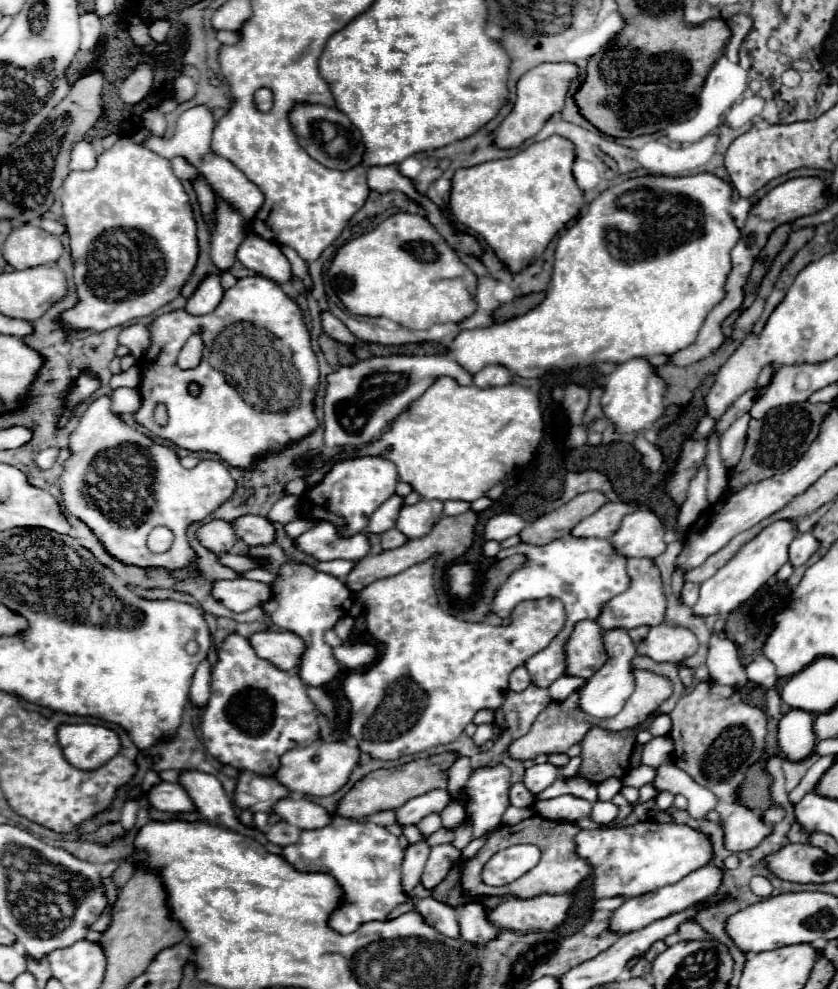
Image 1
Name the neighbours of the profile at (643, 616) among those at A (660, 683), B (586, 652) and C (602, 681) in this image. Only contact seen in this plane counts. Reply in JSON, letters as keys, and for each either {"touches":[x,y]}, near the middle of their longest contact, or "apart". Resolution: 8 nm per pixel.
{"A":"apart","B":{"touches":[599,626]},"C":{"touches":[616,629]}}

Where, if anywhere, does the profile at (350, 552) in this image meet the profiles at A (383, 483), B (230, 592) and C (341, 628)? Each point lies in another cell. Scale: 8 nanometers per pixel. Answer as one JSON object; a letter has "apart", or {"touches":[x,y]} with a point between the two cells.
{"A":{"touches":[337,530]},"B":"apart","C":"apart"}

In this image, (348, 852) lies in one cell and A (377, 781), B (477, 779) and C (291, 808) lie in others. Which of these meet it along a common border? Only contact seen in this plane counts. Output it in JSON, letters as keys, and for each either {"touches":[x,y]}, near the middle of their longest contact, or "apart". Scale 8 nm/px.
{"A":{"touches":[349,818]},"B":"apart","C":{"touches":[318,828]}}

